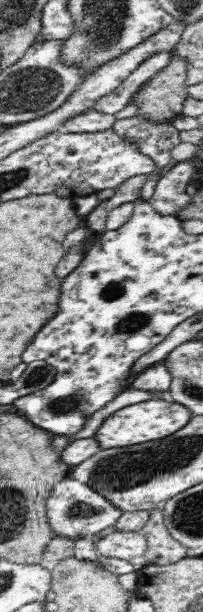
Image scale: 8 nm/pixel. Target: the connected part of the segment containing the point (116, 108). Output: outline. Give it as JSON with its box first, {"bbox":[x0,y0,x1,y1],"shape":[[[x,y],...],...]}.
{"bbox":[93,51,175,116],"shape":[[[161,51],[161,53],[155,53],[149,59],[145,59],[118,88],[111,91],[109,95],[99,97],[93,105],[93,110],[115,116],[115,113],[119,113],[125,109],[126,105],[132,103],[133,97],[144,89],[145,83],[150,81],[157,71],[167,67],[173,57],[175,54],[171,51]]]}

